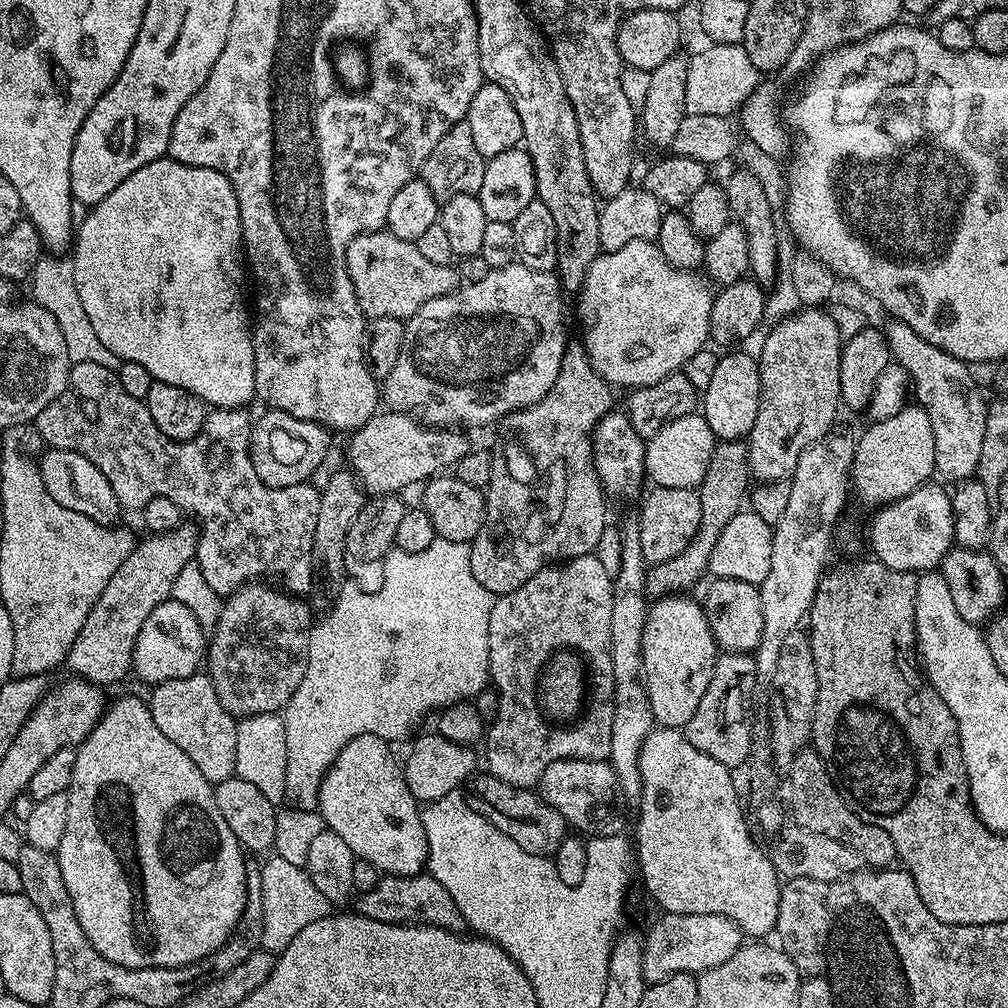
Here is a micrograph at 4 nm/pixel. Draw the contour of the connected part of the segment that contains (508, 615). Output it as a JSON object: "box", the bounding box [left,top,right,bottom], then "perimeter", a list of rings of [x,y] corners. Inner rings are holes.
{"box":[484,554,614,789],"perimeter":[[[589,554],[589,555],[587,555],[587,556],[576,556],[576,557],[574,557],[574,558],[573,558],[573,560],[565,560],[565,561],[563,561],[563,562],[557,562],[557,563],[555,563],[555,564],[553,564],[553,565],[551,565],[551,566],[549,566],[549,567],[546,567],[546,568],[543,568],[543,569],[542,569],[542,570],[538,570],[538,574],[534,574],[534,578],[530,578],[530,579],[529,579],[529,580],[527,580],[527,581],[526,581],[526,582],[522,582],[522,586],[518,586],[518,590],[510,590],[510,594],[506,594],[506,595],[505,595],[505,596],[497,596],[497,597],[495,597],[495,599],[493,599],[493,601],[492,601],[492,609],[491,609],[491,610],[490,610],[490,634],[489,634],[489,635],[488,635],[488,674],[489,674],[489,677],[490,677],[490,684],[491,684],[491,687],[492,687],[492,688],[493,688],[493,689],[494,689],[494,691],[495,691],[495,694],[496,694],[496,697],[497,697],[497,708],[496,708],[496,713],[495,713],[495,715],[494,715],[494,716],[492,716],[492,717],[491,717],[491,720],[490,720],[490,723],[489,723],[489,724],[488,724],[488,725],[487,725],[487,728],[486,728],[486,741],[487,741],[487,740],[488,740],[488,745],[486,745],[486,746],[485,746],[485,748],[484,748],[484,756],[485,756],[485,758],[486,758],[486,759],[488,759],[488,768],[487,768],[487,771],[488,771],[488,772],[489,772],[489,773],[491,773],[491,775],[494,775],[494,776],[497,776],[497,777],[498,777],[498,778],[499,778],[499,779],[500,779],[500,780],[501,780],[501,781],[502,781],[502,782],[506,782],[506,783],[507,783],[507,784],[510,784],[510,785],[512,785],[512,786],[514,786],[514,787],[515,787],[515,788],[531,788],[531,789],[535,789],[535,788],[536,788],[536,787],[537,787],[537,785],[539,785],[539,782],[540,782],[540,776],[541,776],[541,775],[542,775],[542,773],[544,773],[544,771],[545,771],[545,770],[546,770],[546,766],[550,766],[550,762],[554,762],[554,761],[555,761],[555,760],[565,760],[565,759],[566,759],[566,758],[582,758],[582,759],[583,759],[583,760],[607,760],[607,758],[608,758],[608,755],[609,755],[609,754],[610,754],[610,737],[611,737],[611,735],[612,735],[612,731],[613,731],[613,730],[614,730],[614,702],[613,702],[613,701],[612,701],[612,699],[613,699],[613,698],[614,698],[614,666],[613,666],[613,665],[612,665],[612,651],[611,651],[611,650],[610,650],[610,614],[611,614],[611,613],[612,613],[612,607],[613,607],[613,606],[614,606],[614,598],[613,598],[613,597],[612,597],[612,581],[613,581],[613,579],[614,579],[614,576],[613,576],[613,573],[612,573],[612,572],[611,572],[611,571],[610,571],[610,568],[607,568],[607,566],[606,566],[606,565],[604,565],[604,564],[603,564],[603,562],[602,562],[602,561],[600,561],[600,560],[599,560],[599,558],[598,558],[598,557],[599,557],[599,555],[596,555],[596,554]],[[561,650],[571,650],[571,651],[572,651],[572,652],[573,652],[573,653],[576,653],[576,654],[579,654],[579,655],[580,655],[580,656],[581,656],[581,657],[583,657],[583,659],[584,659],[584,660],[585,660],[585,661],[586,661],[586,668],[587,668],[587,671],[588,671],[588,672],[589,672],[589,673],[590,673],[590,699],[589,699],[589,700],[588,700],[588,701],[587,701],[587,704],[586,704],[586,711],[585,711],[585,712],[584,712],[584,713],[583,713],[583,715],[581,715],[581,716],[580,716],[580,717],[579,717],[579,720],[578,720],[578,723],[577,723],[577,724],[576,724],[576,725],[575,725],[575,726],[553,726],[553,725],[552,725],[552,724],[551,724],[551,723],[549,723],[549,721],[548,721],[548,720],[547,720],[547,719],[546,719],[546,717],[545,717],[545,715],[544,715],[544,713],[543,713],[543,712],[541,712],[541,711],[540,711],[540,706],[539,706],[539,703],[538,703],[538,700],[537,700],[537,696],[538,696],[538,681],[539,681],[539,678],[540,678],[540,673],[541,673],[541,672],[543,672],[543,671],[544,671],[544,666],[545,666],[545,664],[547,664],[547,663],[548,663],[548,661],[549,661],[549,660],[551,660],[551,659],[552,659],[552,657],[553,657],[553,655],[554,655],[554,654],[555,654],[555,653],[557,653],[557,652],[559,652],[559,651],[561,651]]]}

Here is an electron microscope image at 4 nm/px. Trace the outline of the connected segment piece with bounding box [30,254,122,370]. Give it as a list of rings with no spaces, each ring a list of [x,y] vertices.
[[[56,254],[45,255],[34,266],[30,277],[31,284],[31,299],[46,310],[50,310],[50,314],[58,322],[58,328],[62,330],[62,338],[66,338],[68,359],[72,364],[95,362],[98,366],[106,366],[113,370],[120,367],[122,361],[118,358],[118,354],[102,346],[102,341],[99,340],[93,324],[90,323],[90,317],[82,307],[82,298],[78,298],[78,282],[74,282],[74,266],[71,259],[61,258]]]

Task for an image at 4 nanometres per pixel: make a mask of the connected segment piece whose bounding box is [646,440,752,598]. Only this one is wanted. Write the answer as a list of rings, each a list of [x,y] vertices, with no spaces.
[[[722,440],[717,443],[714,454],[710,458],[710,466],[706,470],[706,478],[702,478],[698,489],[702,502],[702,522],[698,534],[690,546],[678,554],[678,558],[670,558],[670,562],[654,564],[648,568],[648,584],[646,592],[649,597],[659,598],[673,594],[684,594],[699,582],[708,572],[710,554],[714,550],[714,542],[718,542],[722,530],[730,523],[730,518],[745,507],[746,497],[750,492],[752,471],[748,461],[748,445],[744,440]]]

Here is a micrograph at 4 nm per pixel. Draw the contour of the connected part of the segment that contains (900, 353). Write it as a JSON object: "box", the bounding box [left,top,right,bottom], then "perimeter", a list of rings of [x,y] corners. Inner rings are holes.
{"box":[882,318,988,484],"perimeter":[[[895,318],[887,322],[882,331],[887,338],[893,361],[906,370],[912,381],[915,401],[930,417],[934,435],[935,473],[945,481],[952,480],[954,484],[971,479],[980,466],[988,417],[988,404],[978,392],[973,369],[967,361],[954,358],[940,347],[926,342],[908,324]]]}

